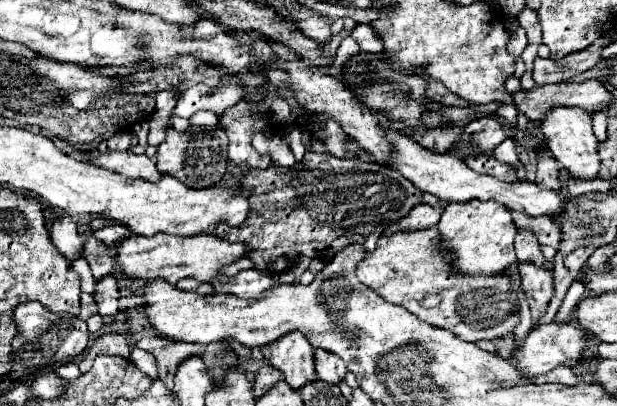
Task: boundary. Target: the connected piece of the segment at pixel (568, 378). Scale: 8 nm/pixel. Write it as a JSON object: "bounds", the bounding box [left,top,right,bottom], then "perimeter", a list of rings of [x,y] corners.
{"bounds":[533,366,579,386],"perimeter":[[[559,366],[559,368],[553,368],[551,372],[543,374],[543,376],[537,376],[533,382],[537,384],[543,384],[543,382],[557,382],[557,384],[567,384],[567,386],[575,386],[579,382],[577,374],[569,368],[569,366]]]}

